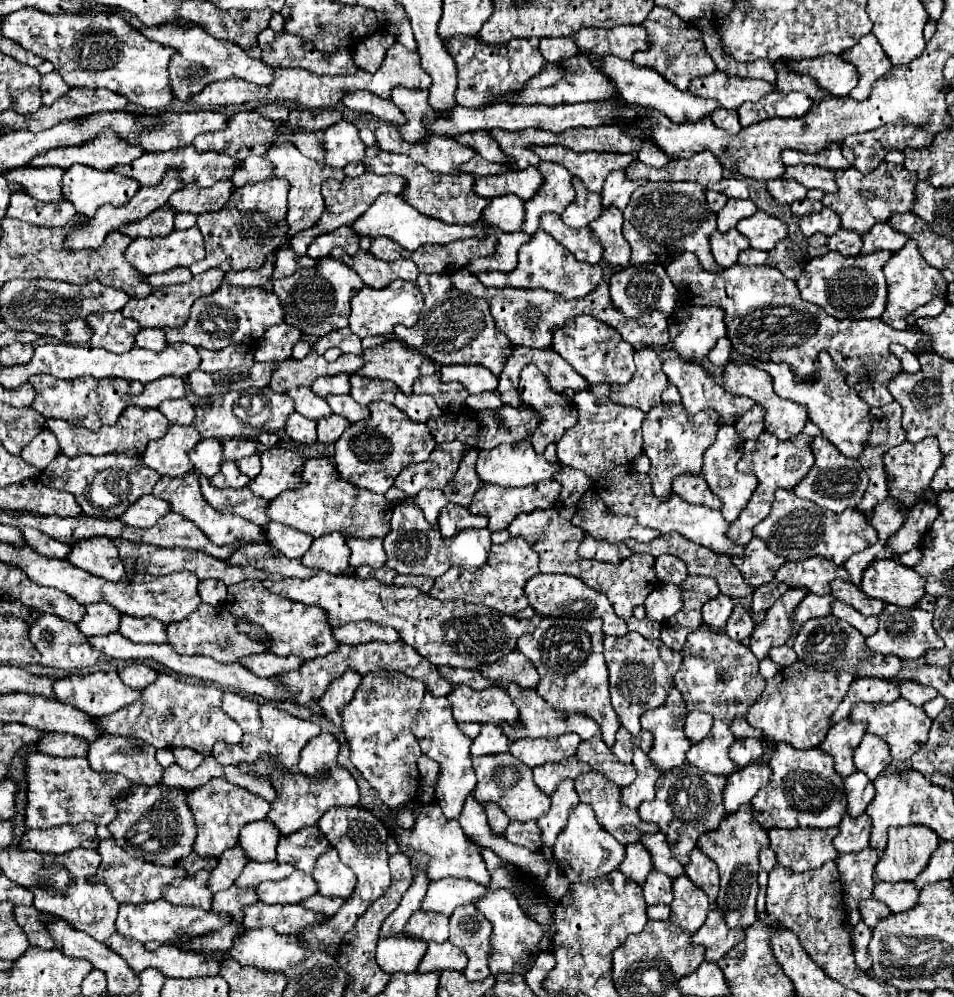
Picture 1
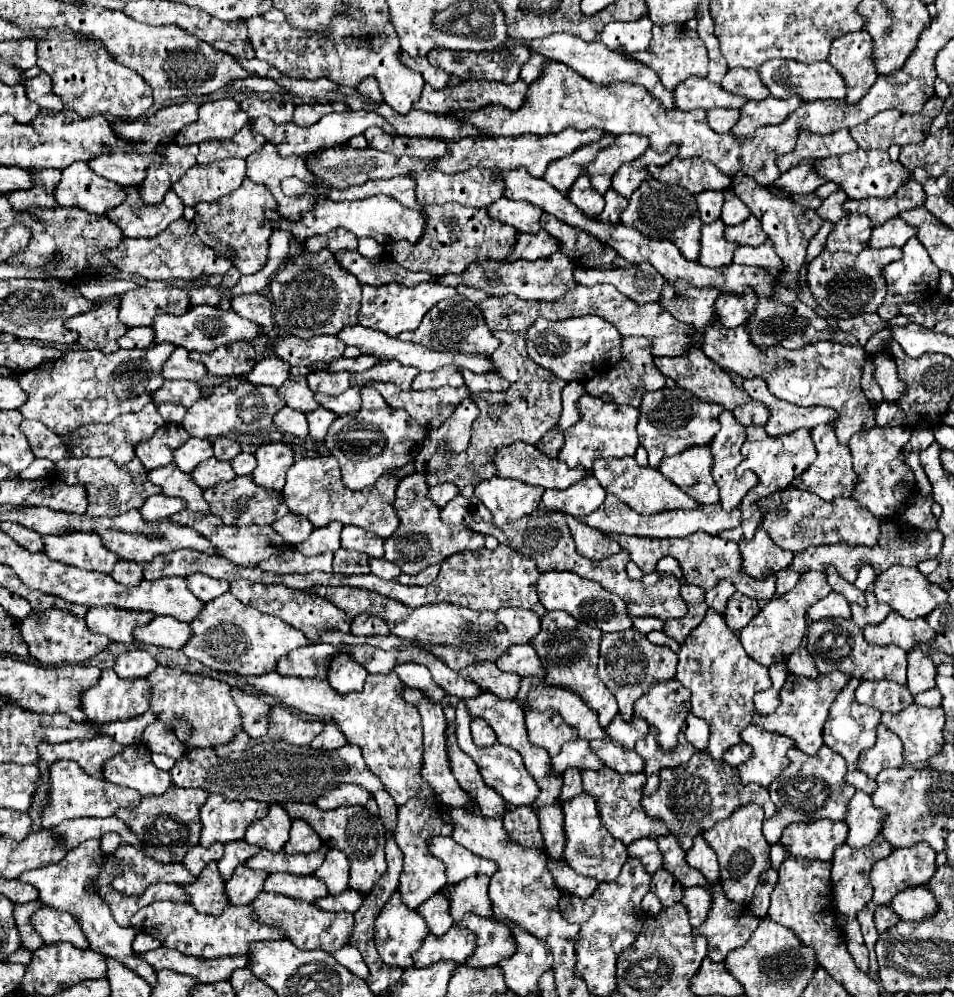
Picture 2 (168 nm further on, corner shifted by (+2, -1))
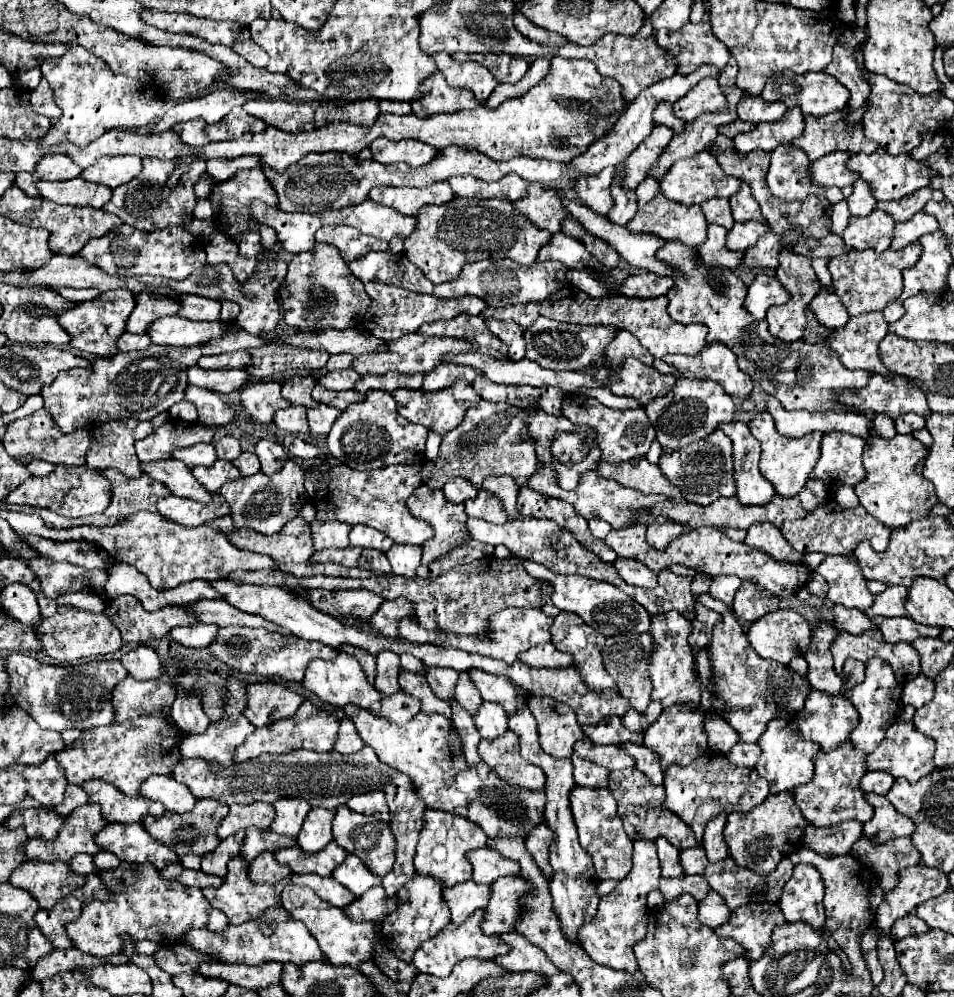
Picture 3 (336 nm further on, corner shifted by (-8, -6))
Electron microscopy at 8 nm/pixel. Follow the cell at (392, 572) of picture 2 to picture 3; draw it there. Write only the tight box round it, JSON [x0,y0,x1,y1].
[387,544,421,578]

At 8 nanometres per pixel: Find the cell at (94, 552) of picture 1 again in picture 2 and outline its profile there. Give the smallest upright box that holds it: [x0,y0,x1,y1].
[43,533,119,573]

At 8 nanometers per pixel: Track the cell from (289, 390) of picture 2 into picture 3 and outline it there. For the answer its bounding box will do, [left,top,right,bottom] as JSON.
[283,376,319,408]

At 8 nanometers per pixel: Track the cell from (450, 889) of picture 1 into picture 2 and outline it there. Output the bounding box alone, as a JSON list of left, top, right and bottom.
[445,875,491,921]

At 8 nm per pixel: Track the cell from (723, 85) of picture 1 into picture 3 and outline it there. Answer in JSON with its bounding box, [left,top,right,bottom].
[673,78,729,122]

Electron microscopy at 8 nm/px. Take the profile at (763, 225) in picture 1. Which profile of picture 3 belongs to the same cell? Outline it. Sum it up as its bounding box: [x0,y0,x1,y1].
[727,222,769,252]

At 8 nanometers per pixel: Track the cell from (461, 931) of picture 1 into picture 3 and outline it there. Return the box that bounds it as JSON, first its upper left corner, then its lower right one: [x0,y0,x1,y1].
[493,934,559,974]

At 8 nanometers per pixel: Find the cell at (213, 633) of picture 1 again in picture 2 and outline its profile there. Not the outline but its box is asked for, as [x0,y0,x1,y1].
[183,591,309,675]

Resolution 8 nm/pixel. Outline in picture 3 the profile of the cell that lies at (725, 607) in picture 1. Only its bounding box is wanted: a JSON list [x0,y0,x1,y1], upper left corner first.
[709,576,741,604]

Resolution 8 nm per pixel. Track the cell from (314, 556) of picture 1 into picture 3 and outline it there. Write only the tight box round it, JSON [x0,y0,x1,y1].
[311,522,351,550]

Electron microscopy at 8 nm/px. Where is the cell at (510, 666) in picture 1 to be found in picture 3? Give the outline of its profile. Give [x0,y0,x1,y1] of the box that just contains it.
[517,642,573,668]

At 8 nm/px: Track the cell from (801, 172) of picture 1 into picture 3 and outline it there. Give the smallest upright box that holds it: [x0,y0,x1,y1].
[847,148,933,200]

